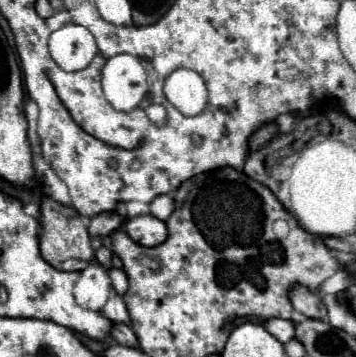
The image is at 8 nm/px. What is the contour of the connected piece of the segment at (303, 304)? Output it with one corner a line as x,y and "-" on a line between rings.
296,285
296,287
290,291
290,299
292,299
294,311
298,311
302,317
322,319
322,317
326,315
326,311
322,309
322,303
320,303
318,295
310,293
306,287

